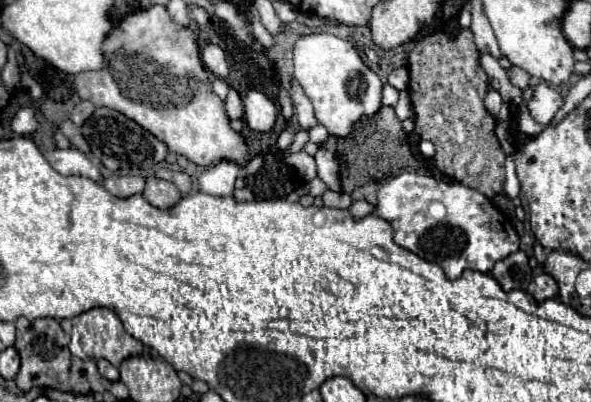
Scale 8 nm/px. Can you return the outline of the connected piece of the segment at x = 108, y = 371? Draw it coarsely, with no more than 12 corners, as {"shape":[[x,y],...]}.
{"shape":[[104,359],[96,361],[100,375],[118,381],[118,369]]}

